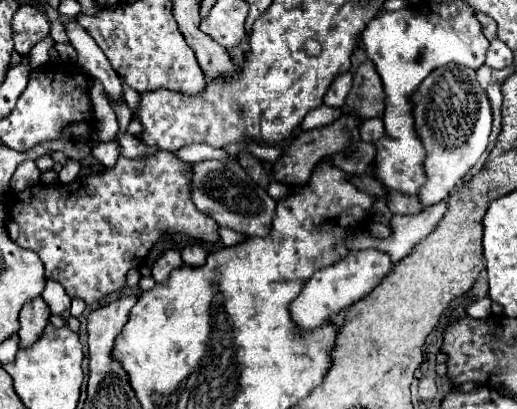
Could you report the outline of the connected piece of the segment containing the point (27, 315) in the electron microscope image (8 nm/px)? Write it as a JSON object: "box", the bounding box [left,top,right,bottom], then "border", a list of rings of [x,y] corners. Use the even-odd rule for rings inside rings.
{"box":[20,298,50,348],"border":[[[34,298],[20,310],[20,348],[30,348],[44,332],[50,318],[50,308],[42,298]]]}

